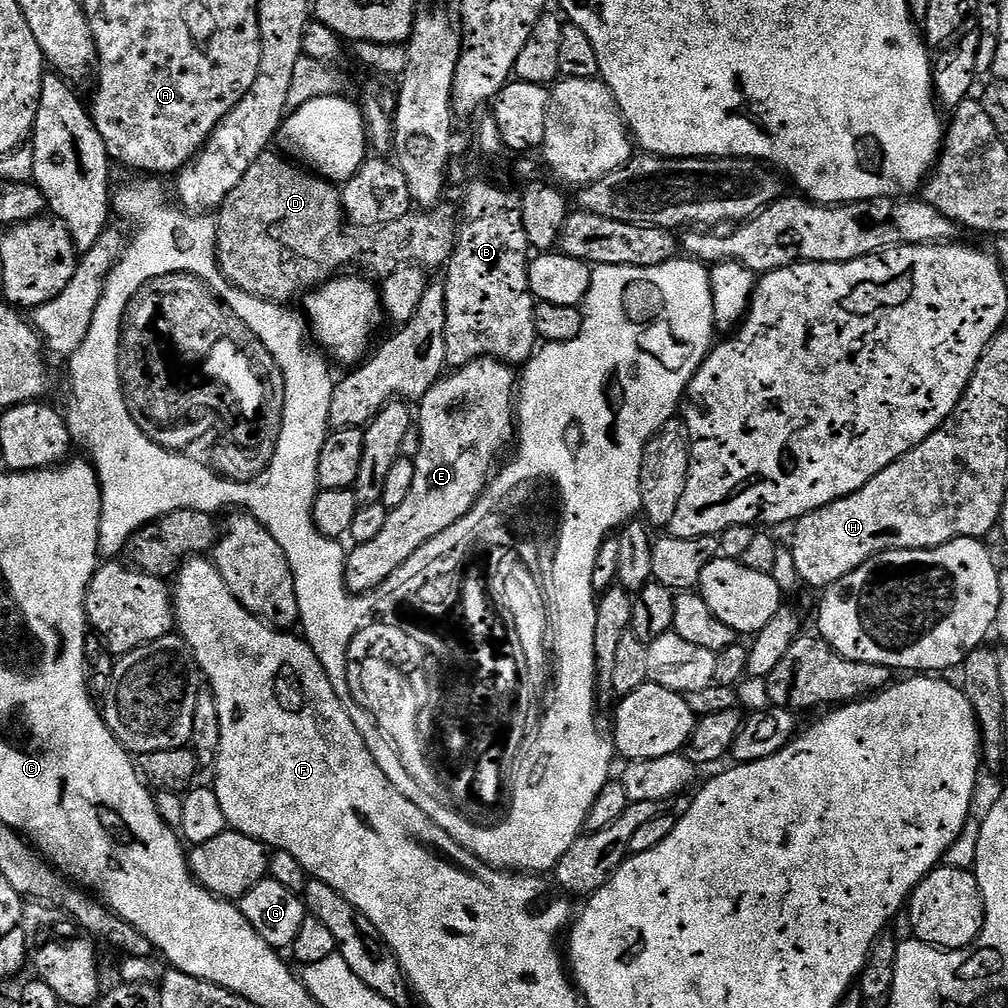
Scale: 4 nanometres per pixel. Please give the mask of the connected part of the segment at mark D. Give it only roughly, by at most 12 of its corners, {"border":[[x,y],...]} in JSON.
{"border":[[246,171],[215,217],[227,283],[287,305],[355,260],[443,269],[448,202],[356,234],[335,183]]}

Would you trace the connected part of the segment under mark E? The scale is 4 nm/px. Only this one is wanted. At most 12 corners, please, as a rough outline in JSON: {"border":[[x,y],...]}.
{"border":[[511,367],[449,371],[418,402],[414,486],[344,561],[374,591],[484,495],[514,440]]}

